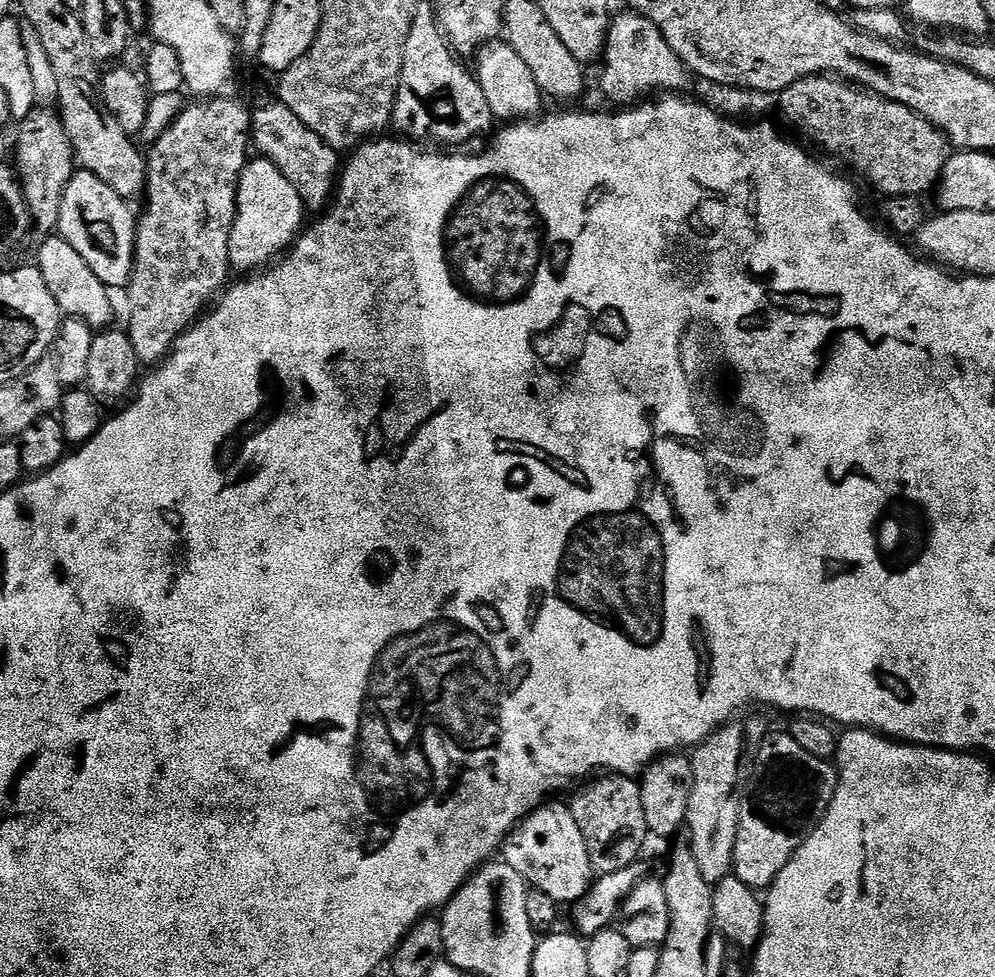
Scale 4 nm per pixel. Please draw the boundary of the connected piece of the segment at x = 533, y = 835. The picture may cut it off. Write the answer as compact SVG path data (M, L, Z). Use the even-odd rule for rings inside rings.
M545 802L524 817L504 838L503 863L510 865L535 891L554 898L557 906L572 906L591 888L594 881L592 859L586 850L586 838L574 822L567 803Z

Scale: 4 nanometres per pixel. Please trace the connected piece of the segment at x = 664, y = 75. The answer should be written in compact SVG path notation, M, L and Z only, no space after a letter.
M629 12L630 14L622 14L609 23L608 36L605 40L605 47L602 52L602 62L604 68L602 70L602 78L600 80L600 88L603 94L614 104L614 106L632 106L646 97L653 95L654 88L662 88L668 94L680 94L685 91L684 87L690 79L690 71L687 65L680 60L678 54L672 50L666 42L660 28L650 22L649 19L641 16L637 12Z

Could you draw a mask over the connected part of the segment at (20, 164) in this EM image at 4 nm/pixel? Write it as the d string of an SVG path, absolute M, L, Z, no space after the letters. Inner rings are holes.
M37 106L25 120L19 121L18 128L20 133L14 136L14 168L24 189L32 224L35 231L37 228L43 234L55 233L60 223L64 191L74 175L73 148L64 129L63 118L55 107Z

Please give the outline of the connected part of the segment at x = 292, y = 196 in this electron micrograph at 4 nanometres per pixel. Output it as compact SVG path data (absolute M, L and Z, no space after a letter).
M263 158L249 159L236 191L236 217L230 230L232 268L240 271L240 274L252 274L271 265L281 253L292 247L305 227L304 216L306 209L302 198L278 170L278 166Z

